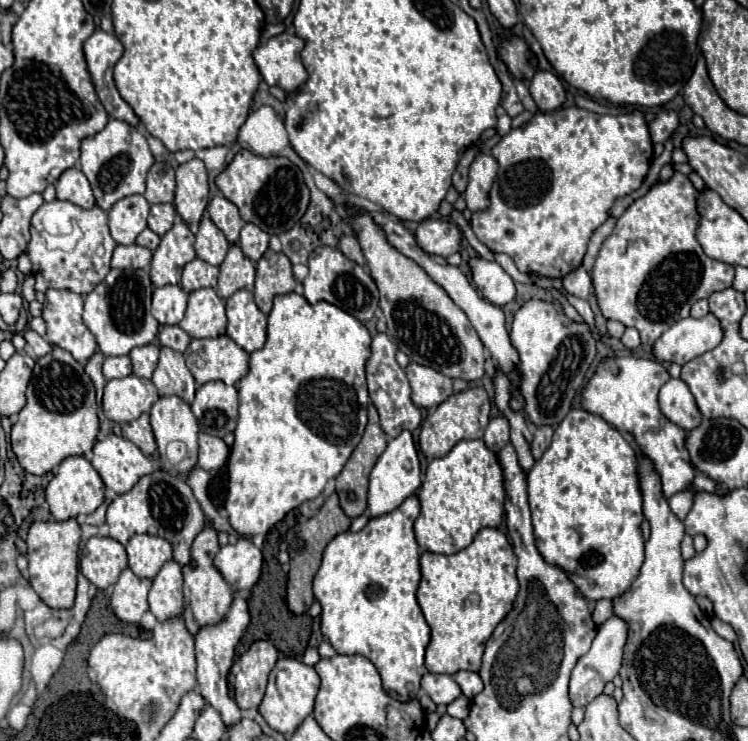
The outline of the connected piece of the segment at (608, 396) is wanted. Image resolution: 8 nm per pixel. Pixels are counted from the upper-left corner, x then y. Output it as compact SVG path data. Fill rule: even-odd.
M607 357L597 365L593 377L581 391L581 407L603 417L617 431L631 435L639 451L653 463L655 473L661 477L661 493L665 499L671 499L675 493L689 491L697 473L685 445L687 431L665 419L665 415L659 411L657 393L669 379L671 375L667 373L665 365L655 359Z

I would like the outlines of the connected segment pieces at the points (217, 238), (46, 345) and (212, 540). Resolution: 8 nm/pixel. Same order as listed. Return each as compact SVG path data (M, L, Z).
M205 213L197 231L197 241L195 241L195 251L197 257L207 261L209 265L221 265L227 251L229 251L229 241L225 235L215 227L215 223L209 219Z
M27 329L27 331L25 331L25 339L27 339L27 345L23 351L34 360L53 351L53 345L51 345L47 339L39 337L33 329Z
M205 521L205 527L201 533L195 537L191 545L191 563L183 565L183 579L185 579L185 615L183 621L189 627L189 633L195 635L205 623L217 623L221 615L229 609L229 603L233 601L233 591L219 573L219 569L213 565L213 557L219 551L219 541L217 541L217 531L209 521Z

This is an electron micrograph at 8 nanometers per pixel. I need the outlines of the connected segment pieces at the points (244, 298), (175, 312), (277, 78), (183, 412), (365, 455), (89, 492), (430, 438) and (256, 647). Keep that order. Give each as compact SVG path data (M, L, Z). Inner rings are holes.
M239 289L227 299L227 335L247 353L253 353L265 345L267 339L267 315L259 311L253 301L253 293Z
M165 285L153 291L153 317L161 325L179 325L187 309L187 293L179 285Z
M281 33L265 41L253 51L253 59L269 86L293 91L307 81L307 71L301 63L305 41L291 33Z
M175 395L159 397L159 401L151 407L151 427L159 447L163 471L185 479L197 465L197 455L199 455L199 443L197 443L199 427L195 415L191 413L191 407L183 399L177 399ZM169 441L183 441L187 445L185 459L173 467L165 457L165 445Z
M369 405L369 423L367 423L367 429L365 429L365 435L361 439L361 443L355 447L353 455L349 457L347 465L343 467L343 471L339 473L337 477L337 495L339 495L339 501L341 501L341 507L345 511L347 517L355 519L359 515L363 515L363 511L367 509L367 491L369 491L369 473L371 469L375 467L377 459L381 457L381 453L385 451L387 447L387 435L383 433L381 425L379 425L379 415L377 415L377 409L373 405Z
M67 457L59 465L51 483L47 485L45 497L55 521L67 521L67 519L75 519L77 515L93 513L105 501L105 485L99 473L93 469L93 465L85 457Z
M471 387L461 393L451 395L447 401L443 401L421 425L419 433L419 447L425 457L445 457L459 441L463 439L481 439L485 433L485 427L489 423L489 411L491 401L483 387Z
M255 641L247 653L243 653L239 657L239 665L241 671L237 673L237 681L235 681L235 701L241 709L257 709L263 695L265 695L265 687L267 687L267 677L271 673L271 669L277 663L277 649L271 641Z

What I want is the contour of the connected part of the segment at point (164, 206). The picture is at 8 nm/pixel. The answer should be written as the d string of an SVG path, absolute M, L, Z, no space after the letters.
M159 203L159 205L151 205L151 213L149 213L149 229L155 231L157 235L165 235L173 223L175 223L175 207L171 203Z

